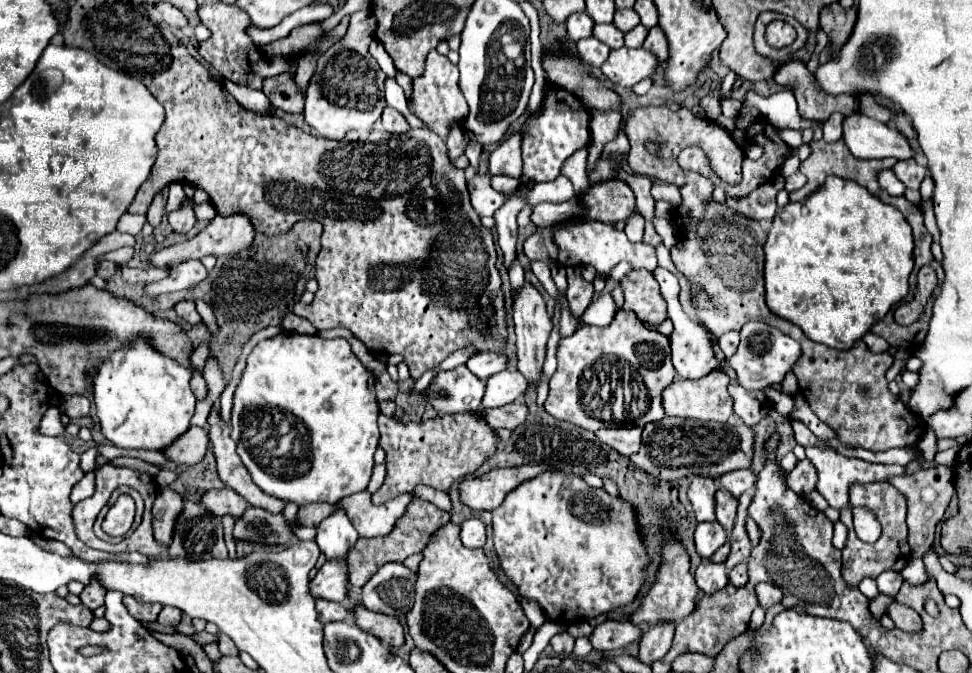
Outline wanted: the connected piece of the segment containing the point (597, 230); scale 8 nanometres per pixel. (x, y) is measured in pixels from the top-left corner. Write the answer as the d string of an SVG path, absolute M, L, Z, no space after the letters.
M573 220L573 224L561 222L559 228L553 234L553 240L557 244L557 264L559 266L583 266L583 264L591 264L597 273L607 276L611 272L613 266L617 266L619 262L631 262L635 268L647 268L649 272L653 272L657 268L657 256L655 256L655 248L643 242L631 242L625 232L617 230L615 224L605 224L599 220L583 220L579 222Z

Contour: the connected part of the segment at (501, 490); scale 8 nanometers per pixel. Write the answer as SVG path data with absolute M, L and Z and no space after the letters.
M547 466L499 468L499 470L489 470L483 476L463 480L459 484L461 504L465 504L473 510L493 510L505 500L507 492L517 488L527 478L533 478L545 470L547 470Z

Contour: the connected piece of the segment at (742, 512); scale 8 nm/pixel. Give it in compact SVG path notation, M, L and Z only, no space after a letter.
M749 492L743 494L743 496L739 496L737 520L735 520L735 526L731 530L731 554L725 560L727 570L731 570L739 562L745 562L749 558L749 554L751 554L751 542L749 542L749 536L747 536L747 530L745 530L747 508L749 508L751 500L753 500L753 494L749 494Z

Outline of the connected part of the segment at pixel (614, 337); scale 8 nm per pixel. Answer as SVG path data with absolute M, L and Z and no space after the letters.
M619 310L615 320L609 326L605 328L581 326L575 330L573 336L559 340L557 372L551 376L549 396L543 408L551 416L577 424L591 432L597 432L603 426L619 426L619 428L641 426L643 428L649 422L659 422L665 418L665 412L661 406L661 392L673 382L673 378L675 378L675 368L671 364L671 348L667 344L667 336L645 328L641 320L635 316L635 312Z

